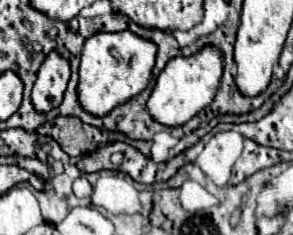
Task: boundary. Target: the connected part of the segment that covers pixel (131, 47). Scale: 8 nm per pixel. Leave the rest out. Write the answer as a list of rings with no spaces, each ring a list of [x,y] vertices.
[[[98,32],[90,36],[90,40],[86,40],[84,44],[78,70],[80,78],[76,94],[80,106],[92,116],[110,114],[116,106],[128,102],[148,86],[152,78],[154,58],[156,58],[154,44],[150,44],[150,40],[134,36],[132,32],[116,32],[116,34]]]

